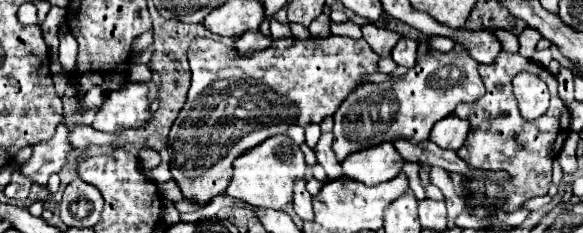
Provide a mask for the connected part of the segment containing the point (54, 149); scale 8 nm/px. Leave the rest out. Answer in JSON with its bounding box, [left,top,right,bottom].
[20,120,72,184]

